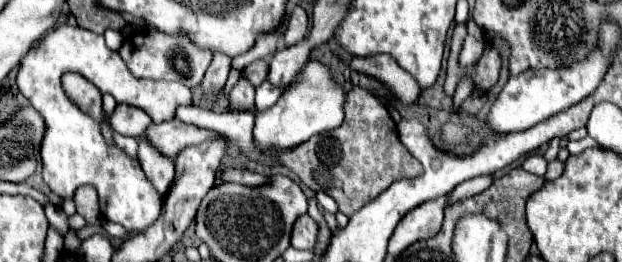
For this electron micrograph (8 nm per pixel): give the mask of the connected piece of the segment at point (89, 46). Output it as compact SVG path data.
M62 24L47 33L40 44L26 54L18 70L20 92L28 98L46 124L40 160L42 178L48 188L60 200L66 200L74 198L74 192L80 186L90 184L98 192L100 214L106 220L122 224L128 232L144 232L160 216L162 198L158 192L154 192L150 180L146 180L138 160L131 158L122 148L106 144L98 122L68 98L62 88L62 74L66 72L82 74L82 78L90 80L100 94L112 94L118 104L144 110L152 118L152 124L172 120L178 106L190 106L192 90L178 82L136 80L122 62L120 54L104 44L104 36L69 24Z

